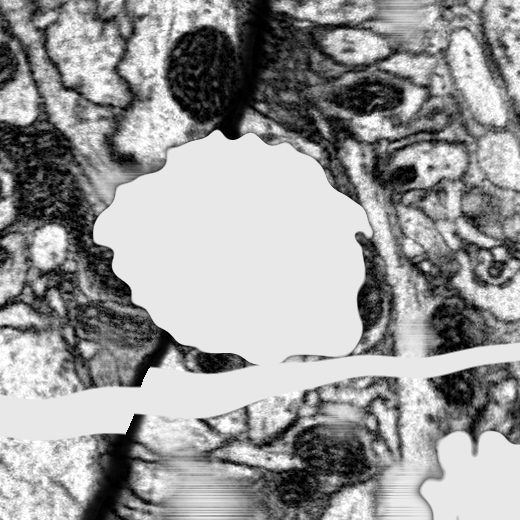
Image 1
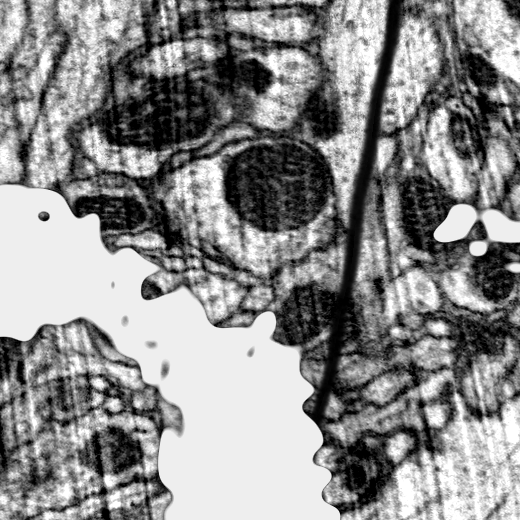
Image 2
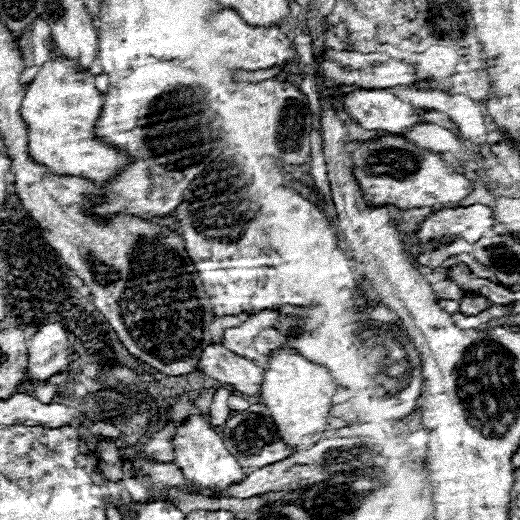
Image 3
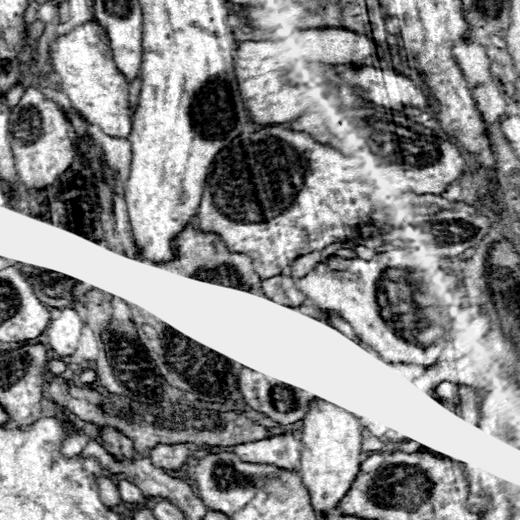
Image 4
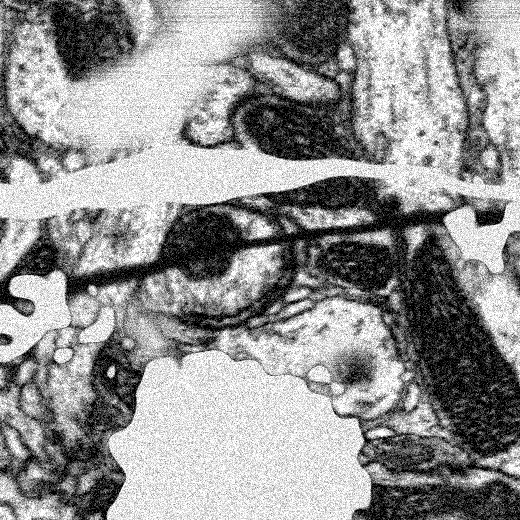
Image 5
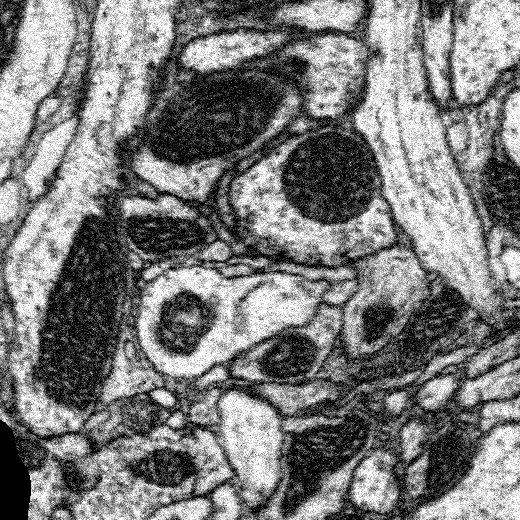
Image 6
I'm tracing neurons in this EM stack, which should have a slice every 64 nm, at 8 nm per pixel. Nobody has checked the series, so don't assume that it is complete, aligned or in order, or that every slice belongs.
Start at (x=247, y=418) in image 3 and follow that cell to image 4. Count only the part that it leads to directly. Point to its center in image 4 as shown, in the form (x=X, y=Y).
(x=282, y=450)

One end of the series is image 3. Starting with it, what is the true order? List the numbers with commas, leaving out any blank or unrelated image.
3, 1, 4, 2, 6, 5

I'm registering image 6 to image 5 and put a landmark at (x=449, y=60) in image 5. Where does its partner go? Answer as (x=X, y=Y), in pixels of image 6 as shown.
(x=94, y=22)

